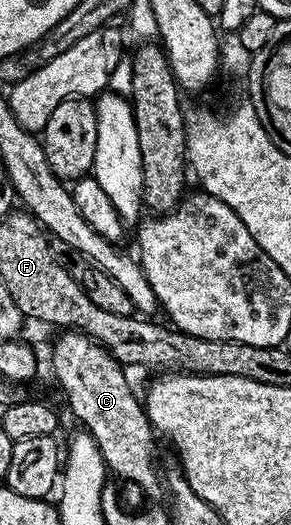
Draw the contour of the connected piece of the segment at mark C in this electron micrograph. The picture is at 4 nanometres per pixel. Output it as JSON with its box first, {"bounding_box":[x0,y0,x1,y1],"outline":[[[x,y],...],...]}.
{"bounding_box":[51,329,165,496],"outline":[[[67,329],[55,343],[55,348],[51,351],[51,367],[55,370],[55,379],[63,386],[63,391],[67,394],[67,403],[71,406],[71,411],[80,419],[82,430],[88,431],[97,441],[97,449],[101,449],[103,464],[112,476],[119,479],[132,479],[135,483],[140,483],[151,495],[162,496],[165,491],[161,482],[161,471],[155,468],[155,439],[156,432],[147,419],[147,408],[137,396],[131,392],[131,383],[127,380],[128,372],[122,363],[119,363],[106,347],[90,339],[82,331]]]}

